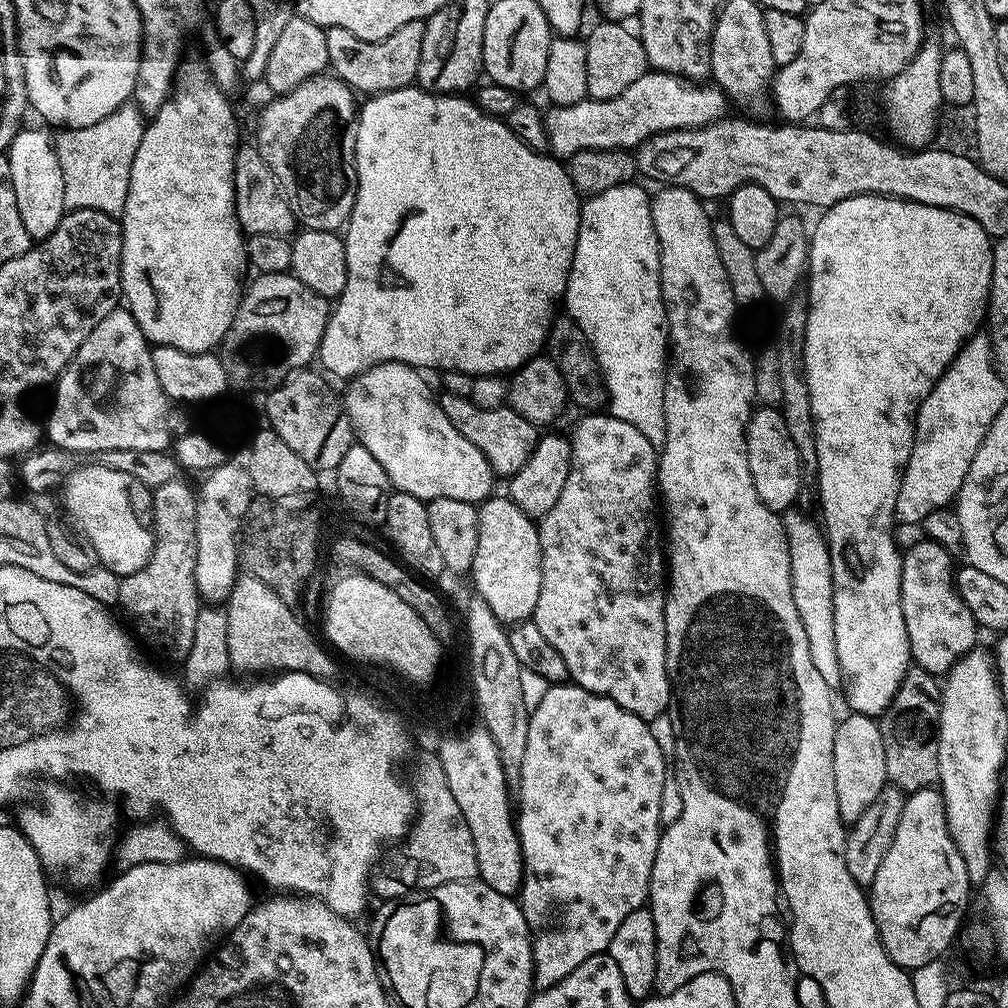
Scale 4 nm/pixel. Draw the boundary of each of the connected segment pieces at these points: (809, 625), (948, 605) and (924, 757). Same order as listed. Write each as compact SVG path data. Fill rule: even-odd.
M798 508L788 509L782 516L784 532L791 556L792 593L794 604L803 622L803 630L810 648L810 660L814 670L830 690L841 687L841 668L838 666L837 650L834 646L832 614L832 563L829 560L828 543L821 527L816 525Z
M935 538L916 540L902 552L900 562L900 597L902 618L906 622L908 645L912 660L920 663L928 672L947 671L948 665L957 659L978 625L972 619L970 610L964 607L954 583L953 553L940 545Z
M905 682L896 691L892 705L878 720L882 746L886 754L886 774L889 781L905 794L929 787L940 774L936 758L934 724L933 721L928 721L928 712L924 709L927 704L927 694L916 692L911 682Z

